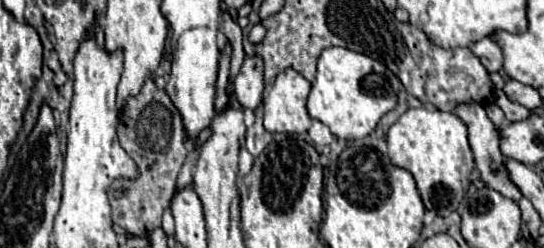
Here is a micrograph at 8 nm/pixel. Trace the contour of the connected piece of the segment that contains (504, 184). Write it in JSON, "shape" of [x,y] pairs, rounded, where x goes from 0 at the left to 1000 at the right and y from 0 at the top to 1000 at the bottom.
{"shape":[[[875,407],[846,415],[846,423],[838,423],[838,464],[857,496],[860,544],[868,552],[864,593],[871,609],[875,681],[882,690],[886,730],[901,762],[912,762],[915,778],[930,786],[934,802],[956,810],[960,786],[938,738],[930,681],[926,681],[926,633],[923,633],[919,593],[915,593],[919,536],[908,520],[901,480],[893,472],[890,431]]]}

